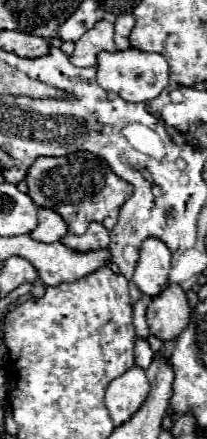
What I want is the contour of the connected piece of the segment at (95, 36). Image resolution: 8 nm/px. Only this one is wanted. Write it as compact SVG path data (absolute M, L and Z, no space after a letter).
M98 20L92 30L88 30L78 42L70 56L74 66L96 66L98 50L116 50L114 46L114 26L106 20Z

